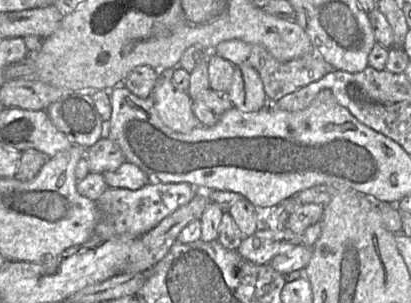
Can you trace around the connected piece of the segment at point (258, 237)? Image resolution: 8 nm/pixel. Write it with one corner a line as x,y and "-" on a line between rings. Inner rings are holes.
286,228
257,230
244,238
237,252
246,260
263,265
273,257
302,244
303,234
297,234

